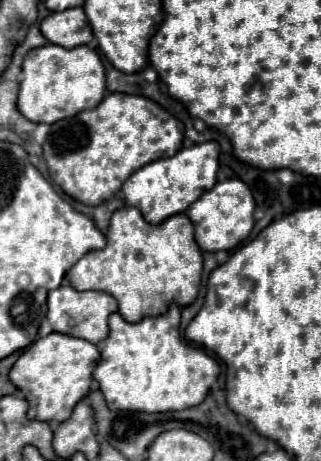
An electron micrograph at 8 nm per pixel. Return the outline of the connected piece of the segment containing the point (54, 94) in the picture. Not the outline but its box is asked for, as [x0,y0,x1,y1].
[18,44,106,124]

